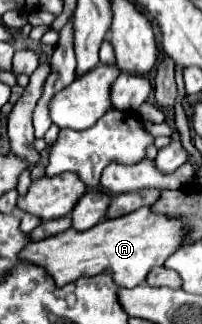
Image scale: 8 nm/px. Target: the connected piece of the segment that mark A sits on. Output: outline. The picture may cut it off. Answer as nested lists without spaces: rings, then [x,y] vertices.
[[[149,207],[127,213],[117,219],[105,219],[87,231],[63,231],[59,235],[47,237],[43,241],[23,247],[19,259],[39,265],[53,277],[57,287],[77,281],[79,277],[95,277],[101,273],[111,273],[111,279],[119,287],[137,287],[145,283],[147,273],[159,267],[183,245],[183,227],[175,219],[165,219],[165,215],[151,215]]]

